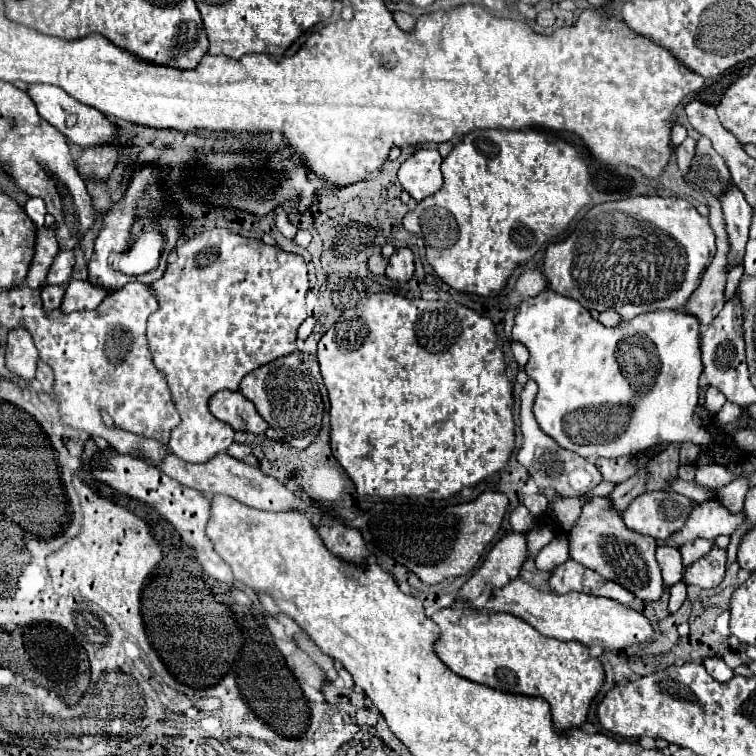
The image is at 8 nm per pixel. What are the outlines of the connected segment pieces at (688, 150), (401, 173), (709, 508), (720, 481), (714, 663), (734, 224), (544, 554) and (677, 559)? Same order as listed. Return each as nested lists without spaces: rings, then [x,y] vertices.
[[[690,136],[676,148],[676,162],[678,168],[682,170],[684,180],[686,180],[686,172],[690,172],[690,160],[694,158],[694,148],[696,148],[696,140]]]
[[[436,148],[416,150],[398,170],[398,180],[402,188],[418,202],[438,192],[442,186],[440,162],[442,158]]]
[[[708,500],[708,502],[698,504],[698,508],[692,510],[684,528],[675,532],[671,539],[681,547],[697,538],[714,540],[720,534],[730,536],[736,528],[744,524],[744,520],[746,520],[744,512],[734,514],[720,502]]]
[[[712,464],[708,468],[696,470],[696,482],[706,486],[706,488],[710,488],[710,490],[718,490],[718,488],[726,486],[728,482],[732,482],[732,476],[724,466]]]
[[[706,658],[704,660],[704,668],[708,670],[708,674],[714,678],[714,680],[718,680],[718,682],[728,682],[728,680],[732,680],[732,676],[734,676],[734,672],[724,664],[724,660],[722,658]]]
[[[730,184],[730,188],[722,194],[722,210],[726,220],[726,232],[730,238],[730,254],[728,254],[728,268],[742,262],[744,246],[748,240],[748,228],[752,220],[752,208],[742,196],[742,190],[736,184]]]
[[[556,534],[550,544],[546,544],[534,558],[536,568],[544,570],[544,572],[552,572],[556,566],[560,566],[562,562],[566,562],[570,558],[568,552],[568,536],[566,534]]]
[[[658,546],[656,558],[658,558],[658,564],[660,564],[662,578],[664,578],[664,584],[666,584],[666,586],[682,580],[682,570],[684,570],[684,566],[682,566],[682,556],[680,556],[680,550],[678,550],[678,548]]]

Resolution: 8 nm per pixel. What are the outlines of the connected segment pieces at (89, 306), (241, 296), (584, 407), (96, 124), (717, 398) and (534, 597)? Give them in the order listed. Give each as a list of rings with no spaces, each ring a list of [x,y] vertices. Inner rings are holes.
[[[70,280],[60,308],[66,314],[74,310],[94,310],[106,298],[106,294],[108,292],[104,288],[92,286],[88,280]]]
[[[216,228],[216,230],[204,232],[204,234],[196,236],[196,238],[190,238],[188,242],[176,246],[170,252],[170,256],[168,256],[168,268],[166,268],[164,276],[160,280],[156,280],[154,284],[150,284],[150,288],[156,292],[160,308],[158,308],[158,312],[154,312],[150,316],[150,322],[148,322],[148,330],[146,330],[148,348],[150,348],[150,354],[152,354],[154,366],[166,376],[172,400],[176,404],[176,410],[180,412],[180,418],[182,418],[180,426],[176,426],[174,432],[172,432],[168,448],[178,458],[182,458],[182,460],[188,460],[188,462],[206,462],[212,456],[216,456],[218,452],[226,452],[228,446],[232,444],[232,438],[234,438],[234,436],[228,436],[228,426],[224,422],[220,422],[218,418],[212,416],[212,412],[208,408],[210,396],[214,396],[214,392],[218,392],[218,390],[238,390],[238,384],[242,382],[242,378],[246,374],[254,372],[262,364],[270,364],[270,362],[274,362],[274,360],[278,360],[278,358],[282,358],[286,354],[296,352],[296,332],[298,332],[298,326],[308,316],[306,304],[304,304],[304,296],[308,292],[308,270],[306,270],[306,264],[304,264],[304,260],[302,260],[300,254],[290,254],[290,252],[280,250],[278,246],[268,246],[262,240],[244,238],[244,236],[238,236],[238,234],[234,234],[234,232],[226,230],[226,228]]]
[[[544,290],[520,304],[512,338],[530,350],[526,372],[538,384],[532,408],[536,422],[562,448],[578,452],[578,456],[586,460],[596,460],[600,456],[634,456],[666,442],[694,442],[700,446],[712,442],[712,434],[692,422],[692,412],[698,406],[698,378],[702,374],[700,324],[696,316],[678,310],[658,310],[640,314],[630,322],[622,322],[618,328],[606,328],[602,322],[594,320],[580,302],[552,290]],[[624,336],[626,376],[620,364]]]
[[[32,84],[28,88],[28,96],[34,100],[38,114],[50,122],[56,130],[60,130],[66,140],[70,144],[76,144],[80,148],[94,148],[100,146],[102,142],[106,142],[106,138],[110,138],[112,134],[118,134],[118,124],[112,122],[106,114],[98,112],[96,108],[90,108],[78,100],[74,100],[72,96],[68,96],[66,92],[62,92],[62,88],[58,86],[46,86],[46,84]],[[104,126],[104,128],[102,128]]]
[[[710,386],[710,388],[704,392],[704,406],[710,410],[710,414],[716,414],[716,412],[722,408],[724,402],[726,402],[726,398],[724,398],[724,394],[722,394],[718,388]]]
[[[520,578],[508,582],[500,590],[494,590],[488,608],[494,612],[510,612],[526,620],[544,636],[552,636],[558,640],[576,640],[584,646],[600,646],[602,650],[626,650],[630,646],[650,642],[654,636],[654,628],[644,614],[622,606],[616,600],[578,592],[562,596],[554,592],[540,592]]]

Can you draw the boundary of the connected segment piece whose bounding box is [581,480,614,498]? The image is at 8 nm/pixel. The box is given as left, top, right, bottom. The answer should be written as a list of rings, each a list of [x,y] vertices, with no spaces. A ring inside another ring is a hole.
[[[602,480],[602,482],[599,485],[597,485],[595,488],[593,488],[581,497],[588,498],[594,496],[608,496],[611,494],[613,488],[613,483]]]

